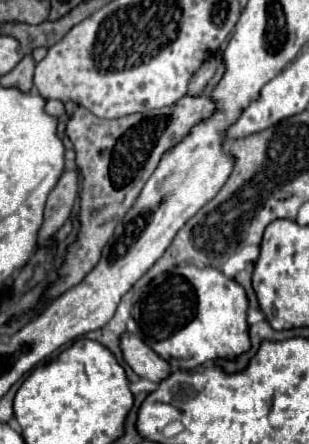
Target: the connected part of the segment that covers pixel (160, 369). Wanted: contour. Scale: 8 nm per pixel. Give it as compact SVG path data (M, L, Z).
M125 331L121 335L121 353L125 363L139 375L145 377L149 381L163 381L171 369L169 363L165 359L161 359L159 355L155 355L155 351L151 351L151 347L147 347L137 335Z

